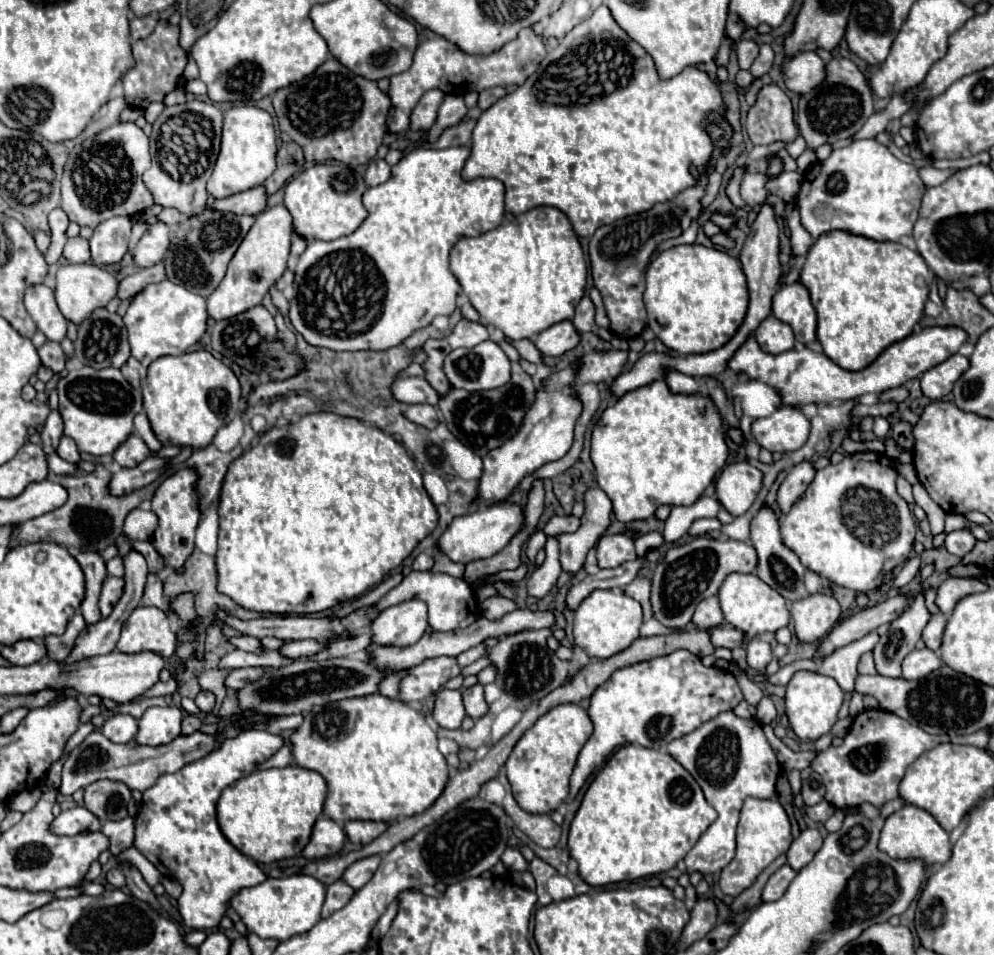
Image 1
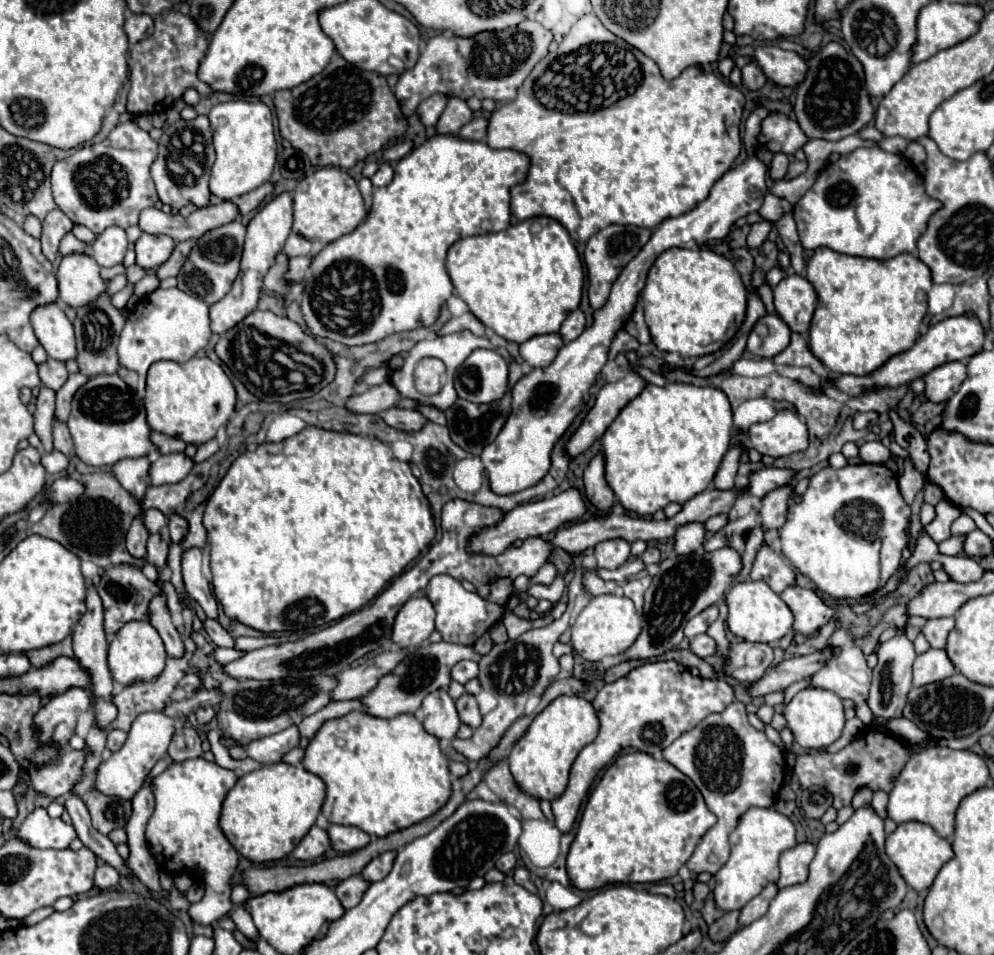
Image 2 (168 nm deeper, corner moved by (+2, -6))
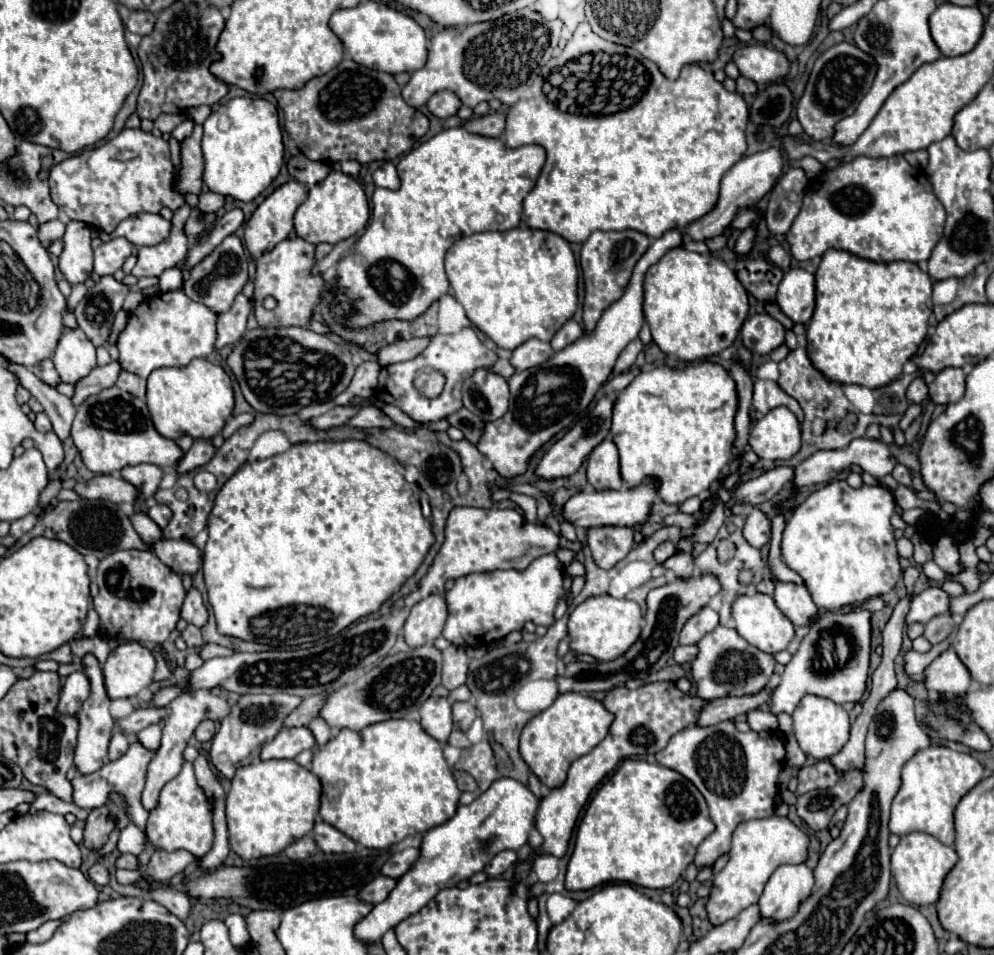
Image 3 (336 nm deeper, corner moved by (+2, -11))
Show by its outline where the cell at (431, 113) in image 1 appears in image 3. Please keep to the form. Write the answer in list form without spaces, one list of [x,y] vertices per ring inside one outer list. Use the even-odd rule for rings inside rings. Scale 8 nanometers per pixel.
[[[440,91],[440,93],[434,93],[428,101],[428,109],[432,115],[440,117],[440,119],[446,119],[446,117],[452,117],[458,113],[458,109],[462,107],[462,101],[456,97],[456,93],[452,91]]]

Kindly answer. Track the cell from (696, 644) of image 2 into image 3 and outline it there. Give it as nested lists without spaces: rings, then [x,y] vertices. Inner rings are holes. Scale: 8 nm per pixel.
[[[678,645],[678,647],[674,649],[674,655],[672,655],[672,657],[674,657],[674,661],[680,663],[680,665],[690,665],[690,663],[694,661],[696,653],[698,653],[698,647],[696,647],[696,645],[688,645],[688,647]]]

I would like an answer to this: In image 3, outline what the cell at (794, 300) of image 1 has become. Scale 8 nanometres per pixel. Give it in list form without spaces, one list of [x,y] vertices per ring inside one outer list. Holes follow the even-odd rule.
[[[796,267],[782,277],[776,303],[794,323],[808,325],[814,313],[814,293],[814,275]]]

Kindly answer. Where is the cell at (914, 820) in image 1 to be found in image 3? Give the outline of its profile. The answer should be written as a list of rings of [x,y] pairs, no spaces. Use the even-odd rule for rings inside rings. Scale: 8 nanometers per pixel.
[[[910,833],[900,837],[898,847],[892,851],[892,877],[898,885],[898,891],[908,903],[916,907],[936,905],[936,901],[940,899],[944,877],[950,873],[956,861],[958,861],[958,855],[952,847],[940,843],[928,833]]]

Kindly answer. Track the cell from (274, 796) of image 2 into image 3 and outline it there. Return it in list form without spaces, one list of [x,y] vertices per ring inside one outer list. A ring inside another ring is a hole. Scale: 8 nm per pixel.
[[[272,759],[272,761],[254,761],[236,769],[236,775],[230,783],[230,791],[226,793],[226,821],[228,821],[228,841],[230,849],[238,853],[242,859],[258,859],[280,853],[292,841],[304,837],[314,827],[314,817],[320,807],[320,779],[298,765],[294,759]]]

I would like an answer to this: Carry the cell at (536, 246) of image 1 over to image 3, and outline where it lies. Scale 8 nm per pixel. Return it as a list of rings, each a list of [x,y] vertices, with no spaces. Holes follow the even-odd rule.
[[[514,227],[510,231],[486,231],[460,237],[446,253],[446,273],[452,295],[464,307],[472,325],[502,349],[512,351],[530,337],[550,341],[578,307],[578,267],[574,253],[566,239],[550,231]]]

